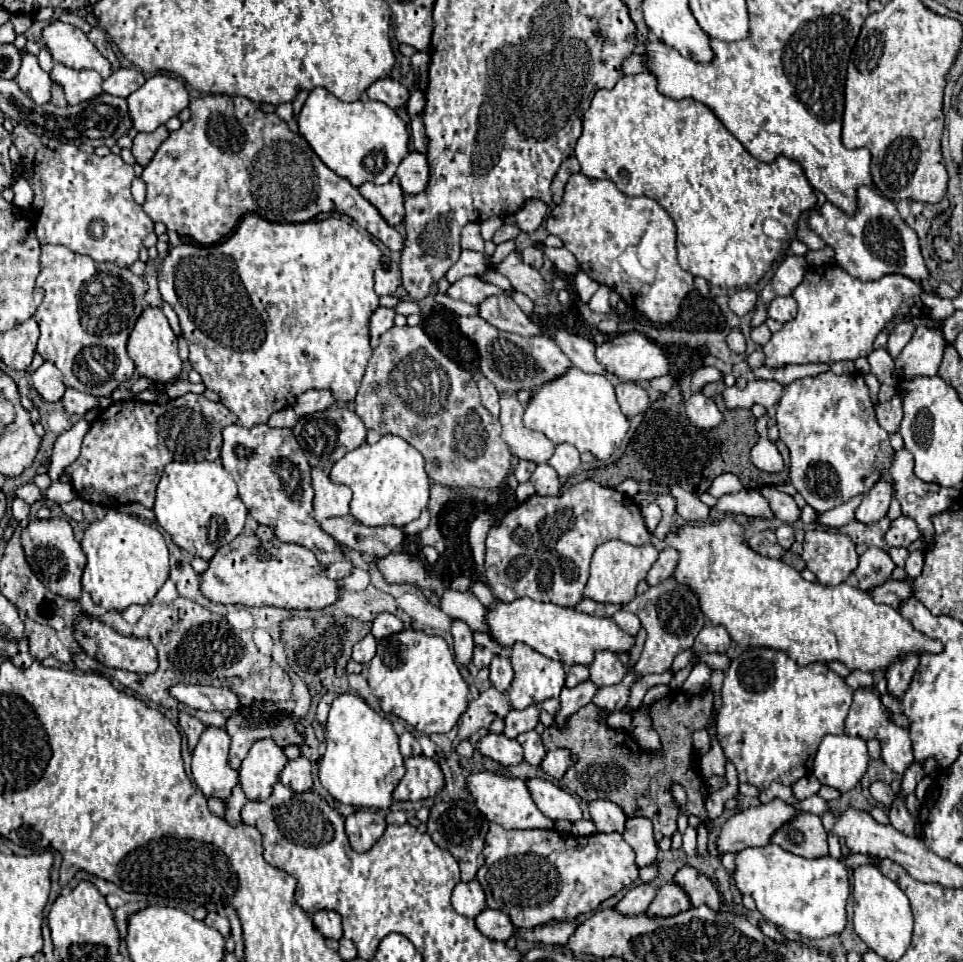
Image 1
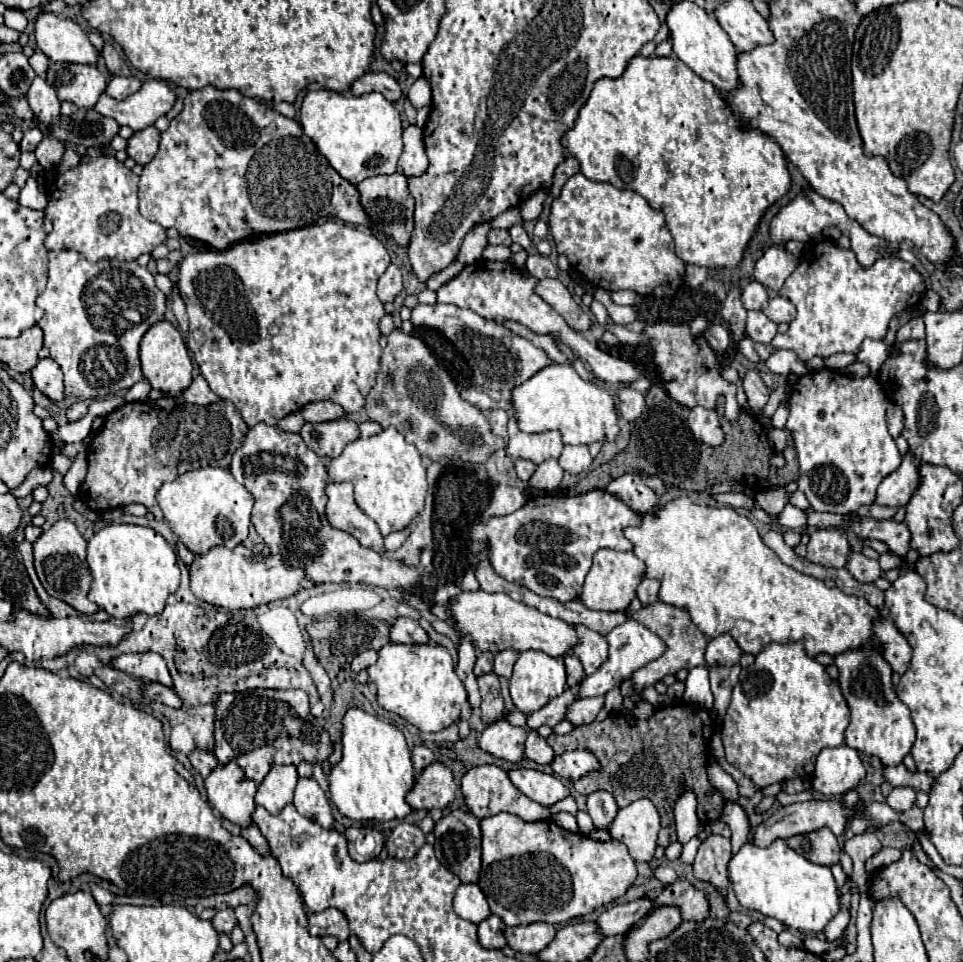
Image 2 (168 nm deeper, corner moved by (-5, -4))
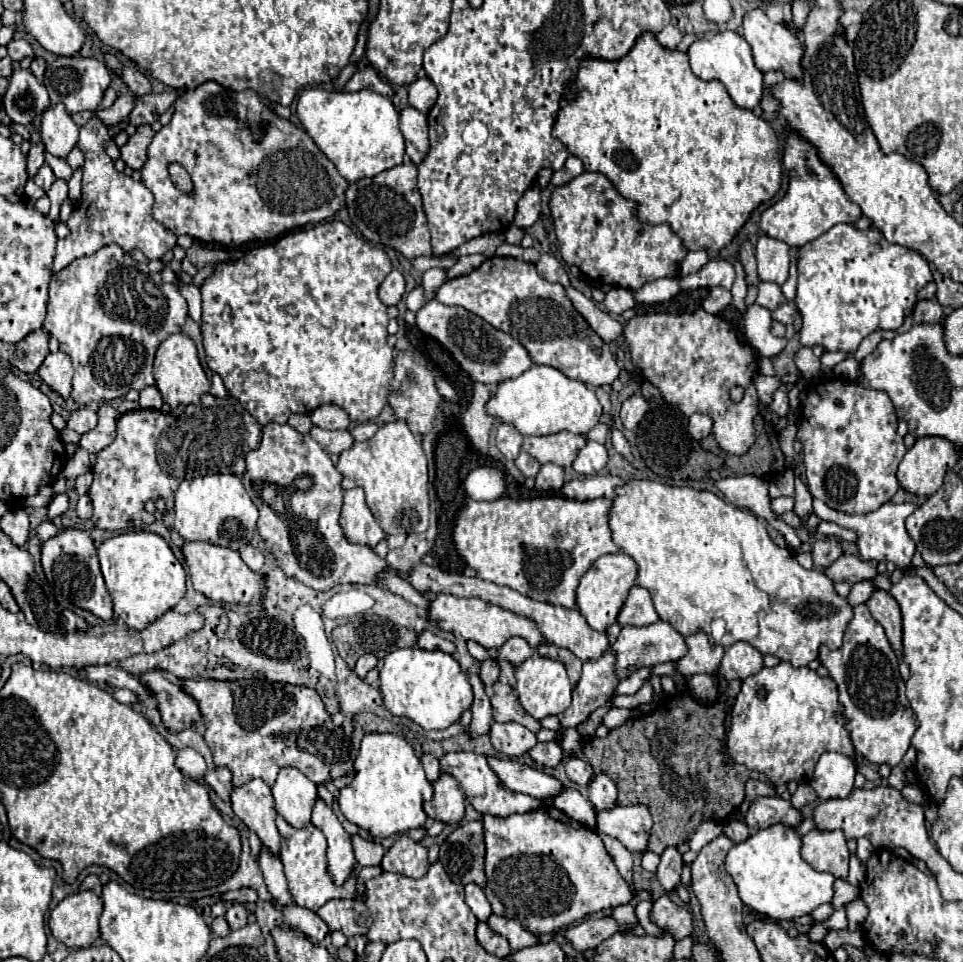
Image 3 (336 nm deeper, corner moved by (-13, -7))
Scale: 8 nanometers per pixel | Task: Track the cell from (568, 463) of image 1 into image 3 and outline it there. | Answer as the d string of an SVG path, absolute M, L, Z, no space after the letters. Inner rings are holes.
M588 440L584 448L578 450L578 456L572 464L572 468L578 472L578 474L584 474L584 476L592 476L592 474L598 474L608 462L608 456L606 456L606 448L598 442L592 442Z

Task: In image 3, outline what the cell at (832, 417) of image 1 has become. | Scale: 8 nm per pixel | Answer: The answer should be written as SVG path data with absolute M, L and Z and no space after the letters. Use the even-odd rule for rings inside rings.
M828 380L824 384L814 386L810 396L804 400L804 418L798 426L798 440L802 442L804 466L806 466L806 482L808 490L814 498L822 500L826 506L844 512L844 514L868 514L886 504L898 490L896 470L906 454L904 440L896 432L898 416L894 412L892 400L886 392L864 388L856 382L844 380Z

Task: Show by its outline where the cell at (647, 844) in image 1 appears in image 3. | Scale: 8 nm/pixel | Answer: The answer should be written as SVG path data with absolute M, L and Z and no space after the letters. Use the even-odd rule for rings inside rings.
M636 804L636 806L616 806L608 812L596 812L598 830L618 838L630 852L644 854L648 850L650 832L654 820L650 816L650 808Z

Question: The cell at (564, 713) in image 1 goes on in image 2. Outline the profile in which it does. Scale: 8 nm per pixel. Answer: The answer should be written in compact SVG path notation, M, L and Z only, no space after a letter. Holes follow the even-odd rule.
M626 619L622 625L614 627L606 635L606 641L610 645L608 659L598 667L598 671L594 675L588 675L582 681L582 687L580 687L580 693L578 693L580 699L584 699L584 697L596 697L596 695L606 695L610 689L614 689L618 685L618 681L624 681L628 677L632 677L634 671L638 671L646 663L658 659L666 651L666 643L656 633L652 633L650 629L646 629L644 625L640 625L634 619Z

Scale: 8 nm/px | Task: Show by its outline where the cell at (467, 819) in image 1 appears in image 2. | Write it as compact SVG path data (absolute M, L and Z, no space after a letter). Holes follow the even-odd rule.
M452 811L446 817L442 817L436 823L434 829L436 835L436 843L434 843L434 851L436 857L442 865L446 865L446 869L450 869L454 875L460 877L462 883L478 883L478 873L480 873L480 821L466 811Z

